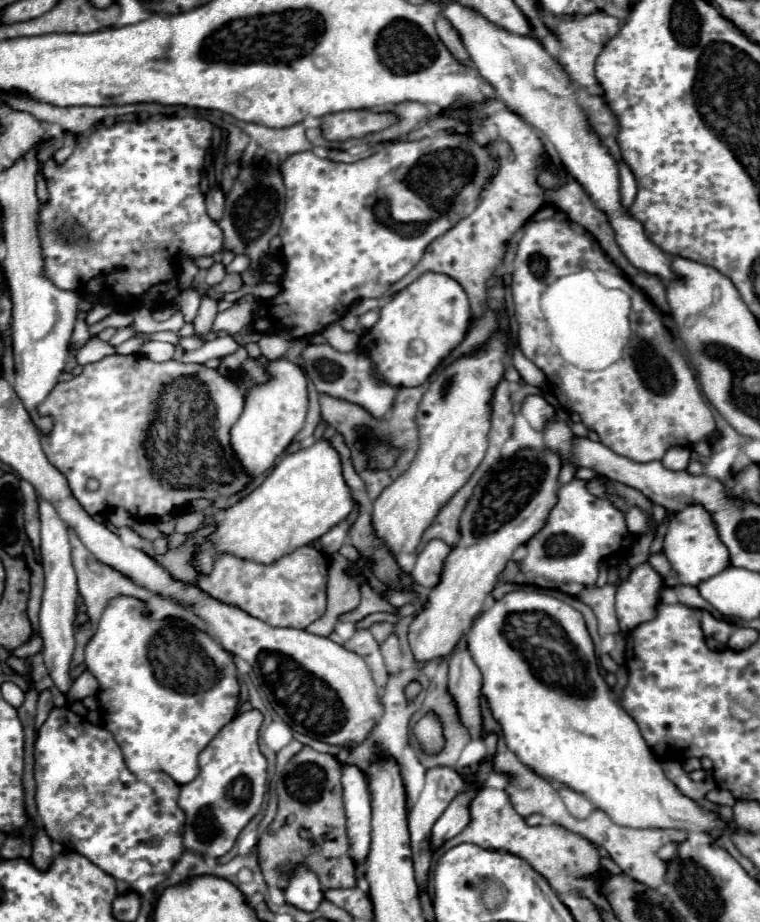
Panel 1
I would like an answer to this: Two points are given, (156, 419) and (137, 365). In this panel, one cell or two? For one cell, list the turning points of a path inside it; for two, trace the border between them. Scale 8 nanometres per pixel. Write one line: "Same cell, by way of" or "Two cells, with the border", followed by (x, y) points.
Same cell, by way of (148, 390)

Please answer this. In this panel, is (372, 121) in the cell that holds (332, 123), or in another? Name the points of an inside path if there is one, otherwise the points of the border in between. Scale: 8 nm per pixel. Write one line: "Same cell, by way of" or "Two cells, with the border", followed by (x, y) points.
Same cell, by way of (343, 131)

